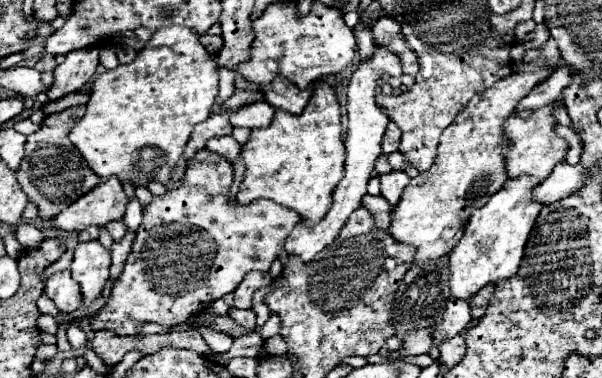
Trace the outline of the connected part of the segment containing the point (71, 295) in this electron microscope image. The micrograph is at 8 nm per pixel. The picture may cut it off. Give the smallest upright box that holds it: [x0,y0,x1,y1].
[44,270,82,314]

